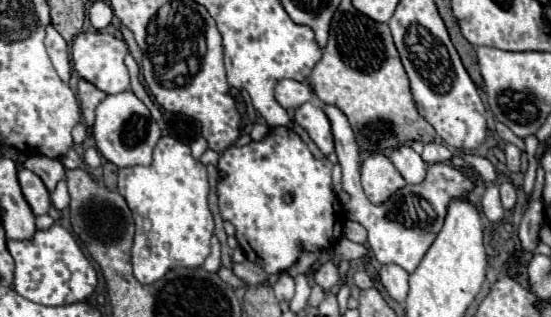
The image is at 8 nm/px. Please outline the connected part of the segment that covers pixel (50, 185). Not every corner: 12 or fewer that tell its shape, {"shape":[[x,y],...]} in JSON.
{"shape":[[31,155],[21,167],[39,175],[49,191],[65,179],[59,159]]}

